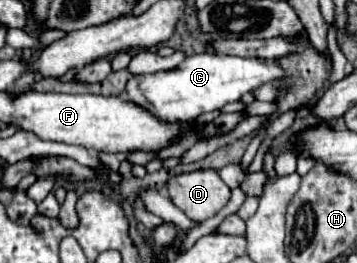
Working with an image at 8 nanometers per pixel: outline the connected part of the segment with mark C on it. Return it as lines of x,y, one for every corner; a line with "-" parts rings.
193,54
173,70
133,76
123,96
127,96
127,100
135,100
135,104
143,104
147,112
155,112
155,116
163,116
163,120
193,120
203,112
223,108
227,102
237,102
245,92
281,76
283,70
275,64
275,60

